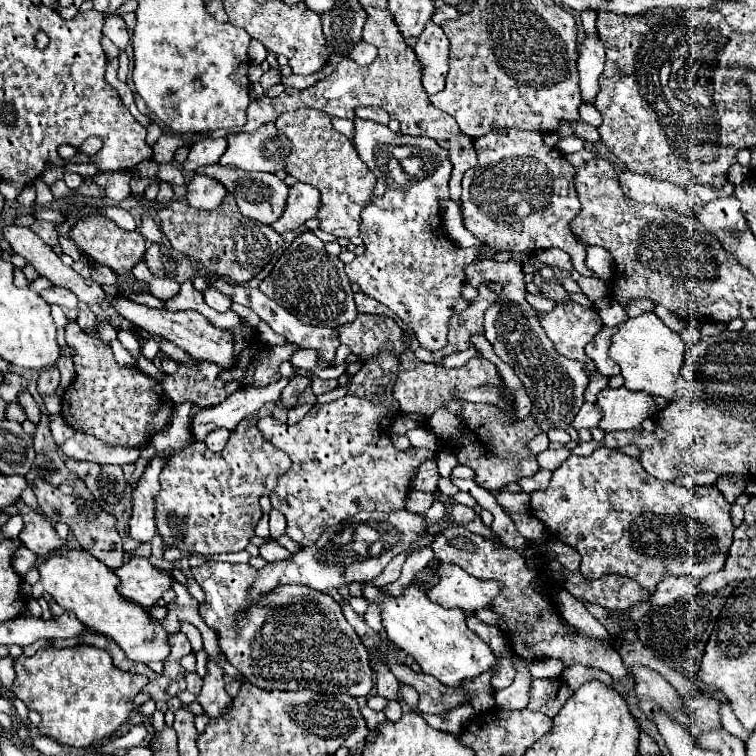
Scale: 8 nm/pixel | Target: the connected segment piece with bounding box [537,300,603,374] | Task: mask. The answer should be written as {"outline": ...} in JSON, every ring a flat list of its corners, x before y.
{"outline":[[567,300,567,302,557,302,557,306,555,306,551,312,537,312,537,316,539,316,539,322,541,322,541,326,543,326,547,338,553,342,553,348,555,348,561,356,583,362,583,364,585,364,585,374,591,374,591,372,597,370,595,364,593,364,593,360,585,354,587,342,591,342,591,338,593,338,593,336,601,330,601,326,603,326,599,314,597,314,593,308,585,308,585,306,577,304,577,302]]}

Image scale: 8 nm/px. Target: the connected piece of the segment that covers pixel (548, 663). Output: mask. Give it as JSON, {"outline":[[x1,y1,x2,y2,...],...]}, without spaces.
{"outline":[[543,658,543,660,531,662,529,664,529,672,531,672,533,678,547,678,547,676,561,676,563,668,561,668,561,662]]}

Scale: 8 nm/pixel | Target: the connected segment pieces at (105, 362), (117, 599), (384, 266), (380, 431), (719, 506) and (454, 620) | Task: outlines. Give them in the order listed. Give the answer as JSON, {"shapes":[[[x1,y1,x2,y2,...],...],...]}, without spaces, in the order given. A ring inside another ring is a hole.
{"shapes":[[[75,320,67,322,65,326,65,338,71,352,71,360,75,364,75,378,69,384,69,388,63,392,61,396,61,416,65,418,67,426,71,426,77,432,89,432,95,438,99,438,101,442,109,444,109,446,125,446,125,448,143,448,151,436,159,430,163,430,165,426,171,424,171,416,173,416,173,402,169,400,169,396,163,392,161,382,145,376,139,368,127,368,127,366,119,366,113,358,111,346,89,336,87,332,83,332]],[[63,550,53,554,49,560,39,564,41,580,32,586,32,597,37,599,49,592,53,600,65,610,73,612,87,628,93,628,121,646,125,656,133,662,164,661,170,653,169,634,161,626,161,622,153,620,149,610,129,598,123,598,117,592,119,578,111,568,97,562,85,550]],[[355,118,353,122,355,138,351,144,359,152,361,160,369,166,369,170,377,176,377,184,369,206,365,206,365,210,361,212,359,236,363,238,367,250,351,264,347,264,345,272,349,280,357,282,365,294,391,308,399,316,399,320,409,330,413,330,423,348,439,350,447,344,447,320,469,306,465,300,461,300,461,290,465,286,463,268,481,256,481,248,461,248,451,242,441,226,439,204,441,200,449,198,449,176,453,170,449,162,449,152,441,148,433,138,405,136,401,132,391,132,383,124,361,118],[399,146,407,146,407,156,395,156]],[[381,354,381,358,365,362,361,372,353,376,345,398,315,406,297,424,281,424,273,416,257,422,263,438,287,452,293,462,277,480,269,498,273,508,287,518,287,534,301,546,313,546,323,530,361,510,403,510,409,494,409,476,425,458,435,456,435,452,419,448,399,452,389,440,389,422,399,414,393,398,397,370,399,358]],[[597,448,591,456,569,456,557,470,547,490,531,492,531,510,547,526,553,538,577,548,581,554,581,574,587,580,605,574,619,574,635,580,645,590,653,592,665,574,691,574,703,578,719,572,725,566,729,546,733,542,733,522,729,516,731,504,713,486,683,488,671,482,661,482,645,474,643,466,611,448]],[[365,584,365,598,379,602,383,606,383,628,387,638,401,648,405,654,411,654,421,666,423,674,435,676,445,686,461,686,465,680,475,678,483,672,491,672,495,666,493,650,477,638,465,624,465,614,461,610,445,610,429,602,427,594,419,586,409,586,401,598,383,598,379,588]]]}

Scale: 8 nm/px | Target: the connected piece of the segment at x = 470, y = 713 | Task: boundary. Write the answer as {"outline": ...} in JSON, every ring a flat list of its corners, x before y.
{"outline":[[459,706,457,710,449,710,445,718,435,716,435,714,425,714,423,720,435,730,449,732,449,734,461,734,473,716,475,716,475,710,471,706]]}

